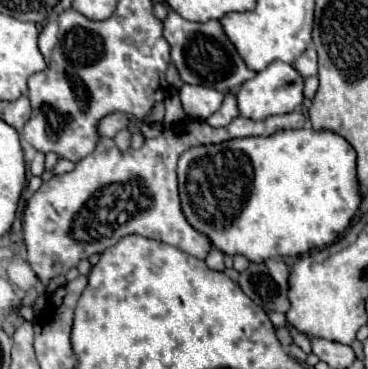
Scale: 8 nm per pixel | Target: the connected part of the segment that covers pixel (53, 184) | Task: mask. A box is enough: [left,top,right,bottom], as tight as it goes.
[24,112,306,284]

